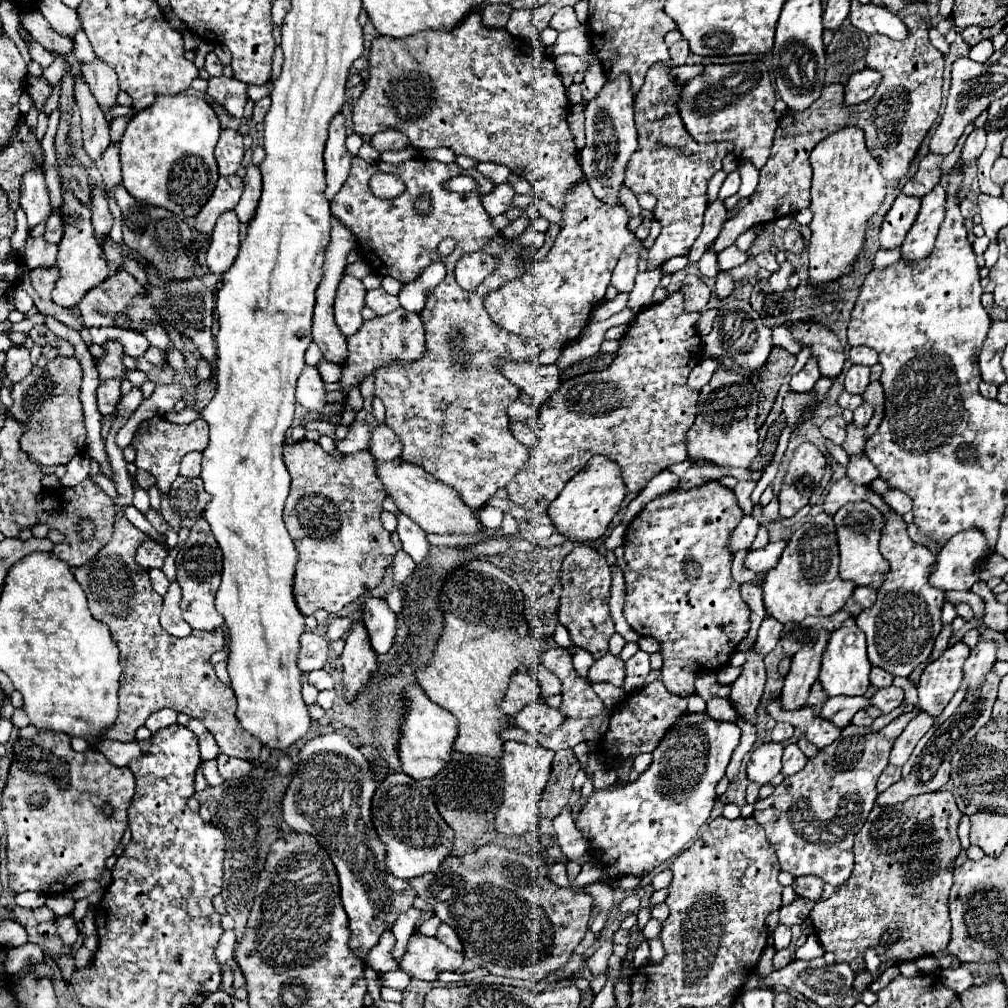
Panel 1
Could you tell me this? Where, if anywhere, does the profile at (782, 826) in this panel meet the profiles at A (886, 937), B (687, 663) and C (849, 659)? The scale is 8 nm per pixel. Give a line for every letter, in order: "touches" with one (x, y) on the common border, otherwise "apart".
A: touches (853, 846)
B: apart
C: apart

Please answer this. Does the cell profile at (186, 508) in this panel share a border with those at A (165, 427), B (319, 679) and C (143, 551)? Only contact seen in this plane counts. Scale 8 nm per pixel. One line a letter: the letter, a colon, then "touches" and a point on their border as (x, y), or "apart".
A: touches (172, 483)
B: apart
C: apart

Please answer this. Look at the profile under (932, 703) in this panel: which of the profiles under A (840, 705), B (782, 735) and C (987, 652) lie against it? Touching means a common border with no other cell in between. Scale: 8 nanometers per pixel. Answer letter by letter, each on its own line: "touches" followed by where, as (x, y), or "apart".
A: apart
B: apart
C: touches (963, 665)

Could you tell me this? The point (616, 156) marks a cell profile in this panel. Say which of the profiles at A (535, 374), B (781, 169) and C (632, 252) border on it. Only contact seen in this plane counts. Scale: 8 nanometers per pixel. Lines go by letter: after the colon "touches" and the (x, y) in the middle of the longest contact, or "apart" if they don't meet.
A: apart
B: apart
C: apart

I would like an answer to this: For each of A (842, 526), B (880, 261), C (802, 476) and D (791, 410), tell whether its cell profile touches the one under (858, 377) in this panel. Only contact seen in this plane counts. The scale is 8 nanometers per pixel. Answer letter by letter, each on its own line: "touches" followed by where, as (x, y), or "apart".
A: apart
B: apart
C: apart
D: apart

